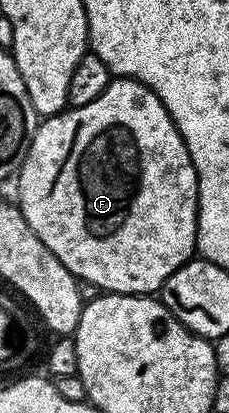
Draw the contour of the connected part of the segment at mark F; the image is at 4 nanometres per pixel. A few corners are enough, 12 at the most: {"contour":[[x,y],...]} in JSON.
{"contour":[[110,79],[38,123],[16,203],[78,281],[148,296],[197,252],[197,171]]}

